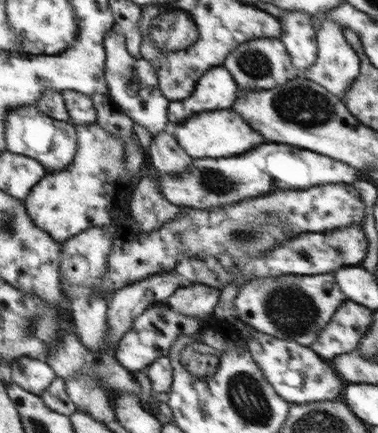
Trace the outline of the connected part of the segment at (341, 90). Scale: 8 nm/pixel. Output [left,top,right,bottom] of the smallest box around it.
[305,18,360,99]

